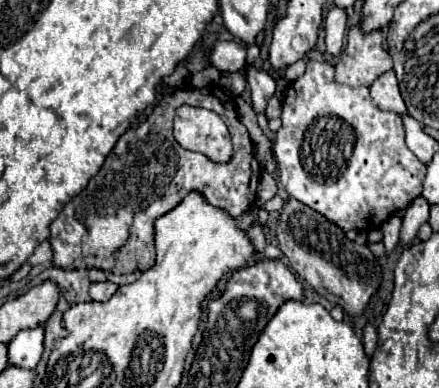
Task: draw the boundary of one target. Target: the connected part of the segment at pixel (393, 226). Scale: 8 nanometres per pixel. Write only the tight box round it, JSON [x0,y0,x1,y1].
[382,215,400,257]

